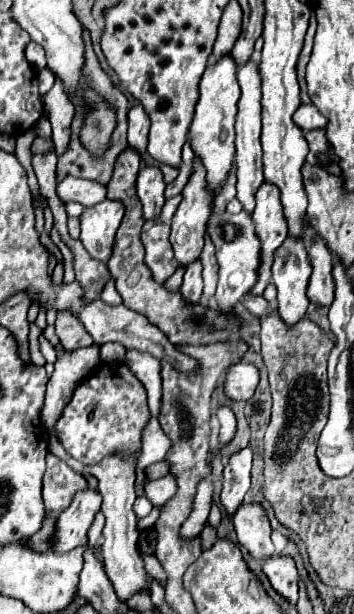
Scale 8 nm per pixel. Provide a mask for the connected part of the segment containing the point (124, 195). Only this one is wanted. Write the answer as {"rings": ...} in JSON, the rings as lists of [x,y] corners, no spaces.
{"rings":[[[126,148],[126,152],[122,152],[122,156],[118,156],[118,164],[114,168],[112,180],[106,186],[106,190],[108,190],[106,198],[122,202],[126,208],[124,220],[116,232],[112,258],[108,262],[108,270],[112,274],[112,278],[116,280],[116,288],[120,292],[120,296],[124,298],[124,306],[128,306],[136,312],[142,312],[154,326],[158,326],[168,336],[168,340],[172,344],[200,346],[200,344],[232,340],[238,334],[238,320],[234,314],[220,316],[218,310],[202,308],[200,304],[194,304],[194,308],[182,308],[182,296],[178,296],[178,292],[168,292],[162,284],[158,284],[152,278],[150,268],[144,264],[144,246],[140,242],[144,220],[142,220],[142,204],[136,196],[136,176],[138,176],[140,164],[142,164],[142,160],[138,160],[138,154],[130,152],[130,148]]]}

